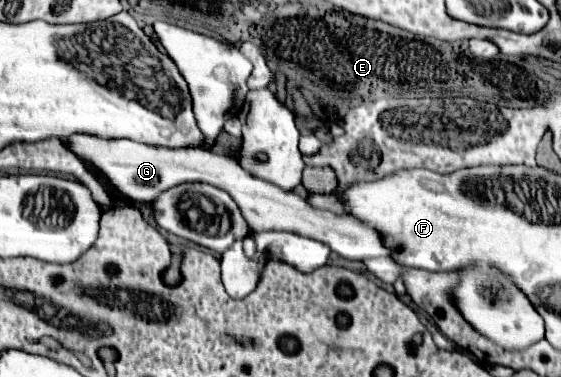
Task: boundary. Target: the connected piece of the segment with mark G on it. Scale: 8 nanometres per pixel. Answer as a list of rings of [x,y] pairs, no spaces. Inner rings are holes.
[[[73,135],[69,139],[69,149],[81,157],[83,161],[97,167],[115,187],[119,193],[133,201],[149,203],[161,191],[181,185],[181,183],[209,183],[217,185],[219,189],[227,191],[233,201],[241,207],[243,217],[251,225],[253,231],[291,231],[301,233],[303,237],[313,237],[331,247],[337,255],[363,261],[369,257],[389,257],[389,249],[383,247],[381,235],[349,215],[335,215],[325,209],[313,209],[305,195],[297,191],[285,191],[269,181],[253,177],[241,169],[237,161],[225,155],[217,155],[213,151],[203,149],[163,149],[163,147],[149,147],[135,141],[105,141],[91,135]]]

